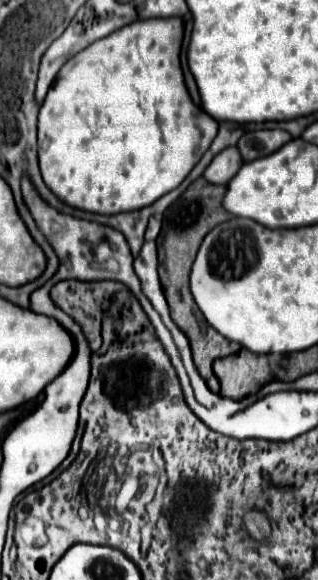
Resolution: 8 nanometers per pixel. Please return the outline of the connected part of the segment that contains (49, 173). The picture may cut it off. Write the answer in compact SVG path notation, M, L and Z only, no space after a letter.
M171 16L167 20L155 18L155 20L137 20L135 24L127 24L127 28L119 28L117 32L105 36L103 40L97 40L87 48L87 52L79 52L75 60L69 60L63 66L63 72L59 72L51 92L47 92L45 102L39 110L39 166L45 184L69 206L87 210L87 212L97 212L97 214L119 214L119 212L131 212L139 210L147 204L153 204L157 198L163 194L175 190L185 176L193 170L193 166L201 160L213 138L217 136L217 120L207 116L201 108L197 108L187 92L185 80L183 80L183 70L181 70L181 42L183 42L183 18Z

